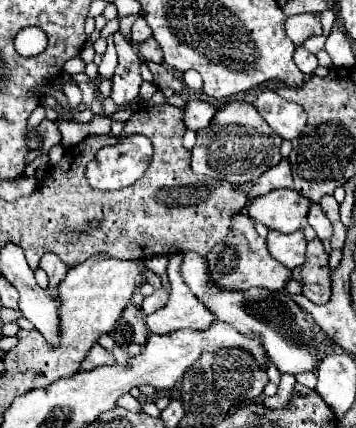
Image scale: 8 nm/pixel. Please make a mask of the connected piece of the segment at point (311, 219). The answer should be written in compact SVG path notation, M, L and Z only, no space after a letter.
M311 204L311 206L309 206L307 222L309 222L309 226L317 232L317 238L319 238L319 240L329 238L329 236L333 234L331 222L327 220L327 216L323 214L323 210L321 210L321 206L319 206L319 204Z

